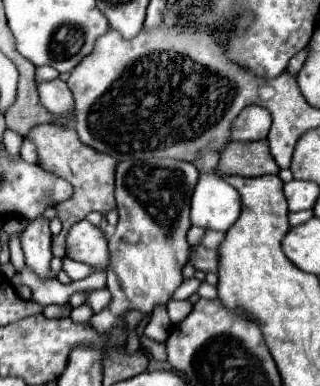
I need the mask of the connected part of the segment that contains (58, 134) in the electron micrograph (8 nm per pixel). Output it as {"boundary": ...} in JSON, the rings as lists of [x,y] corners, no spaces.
{"boundary":[[[39,124],[27,134],[27,138],[31,138],[37,146],[41,168],[45,168],[47,172],[53,172],[55,176],[61,176],[63,180],[67,180],[73,186],[73,196],[55,206],[59,220],[63,224],[63,230],[61,230],[61,234],[57,234],[53,238],[53,256],[65,258],[65,248],[67,248],[65,236],[69,234],[69,228],[75,222],[81,222],[89,212],[107,214],[109,210],[115,208],[113,188],[115,188],[117,160],[81,144],[81,140],[73,128],[63,128],[63,126],[55,126],[55,124]]]}

